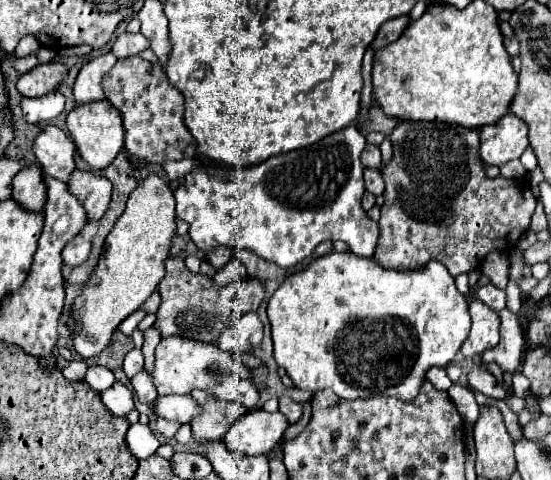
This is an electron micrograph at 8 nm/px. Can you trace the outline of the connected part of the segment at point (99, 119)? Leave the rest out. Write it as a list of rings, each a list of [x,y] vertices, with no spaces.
[[[91,101],[85,105],[77,105],[69,115],[67,115],[67,127],[69,133],[77,145],[79,155],[89,163],[91,169],[99,171],[105,169],[117,153],[123,149],[123,117],[119,115],[119,109],[115,109],[109,101]]]

